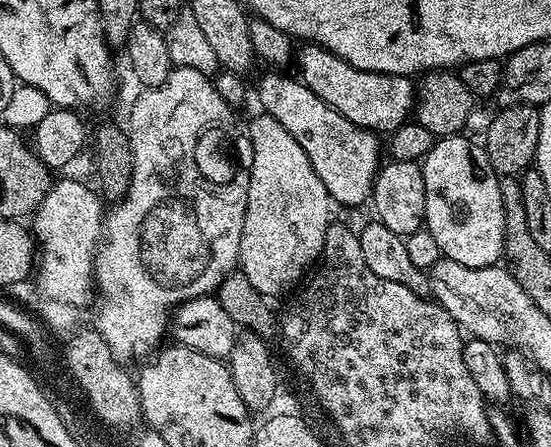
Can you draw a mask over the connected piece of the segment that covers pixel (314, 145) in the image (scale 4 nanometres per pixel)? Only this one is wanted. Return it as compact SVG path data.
M284 72L264 73L268 74L261 76L260 87L256 90L260 97L259 109L278 120L294 136L337 207L360 206L363 202L365 205L372 197L372 186L382 165L381 139L366 128L358 128L358 124L350 124L346 116L318 100L318 96L295 77L287 78Z

